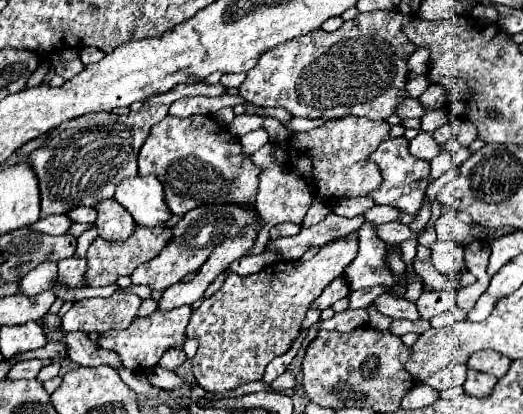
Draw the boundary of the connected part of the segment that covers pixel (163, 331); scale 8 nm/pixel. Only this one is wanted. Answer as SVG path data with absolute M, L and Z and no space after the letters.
M180 306L180 308L164 312L164 314L152 312L146 318L136 318L126 330L112 330L112 332L100 334L100 340L96 346L116 352L122 360L122 366L128 370L148 370L160 362L162 354L168 348L184 344L184 340L186 340L184 330L186 330L190 314L192 314L190 306Z

